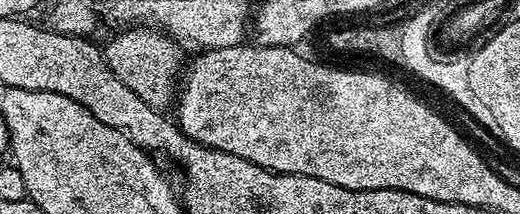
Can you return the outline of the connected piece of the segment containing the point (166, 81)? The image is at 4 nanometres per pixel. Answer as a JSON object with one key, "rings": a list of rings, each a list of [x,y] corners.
{"rings":[[[128,26],[123,30],[117,31],[113,36],[116,37],[108,45],[105,43],[102,48],[110,70],[118,78],[122,78],[122,82],[126,82],[126,86],[130,86],[130,90],[134,90],[134,94],[141,96],[149,106],[161,110],[167,109],[167,104],[169,103],[169,107],[173,103],[174,93],[178,88],[178,77],[182,72],[182,64],[180,68],[181,45],[173,40],[172,37],[147,26]]]}

